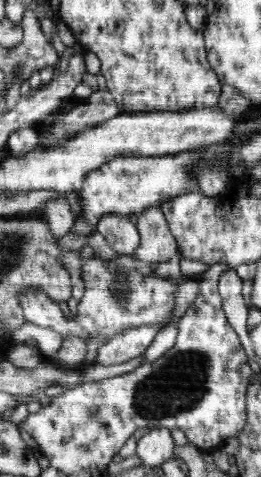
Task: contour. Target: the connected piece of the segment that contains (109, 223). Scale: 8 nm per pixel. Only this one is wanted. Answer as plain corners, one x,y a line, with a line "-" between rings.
107,213
99,219
96,231
101,232
115,254
131,254
138,248
140,235
128,216

